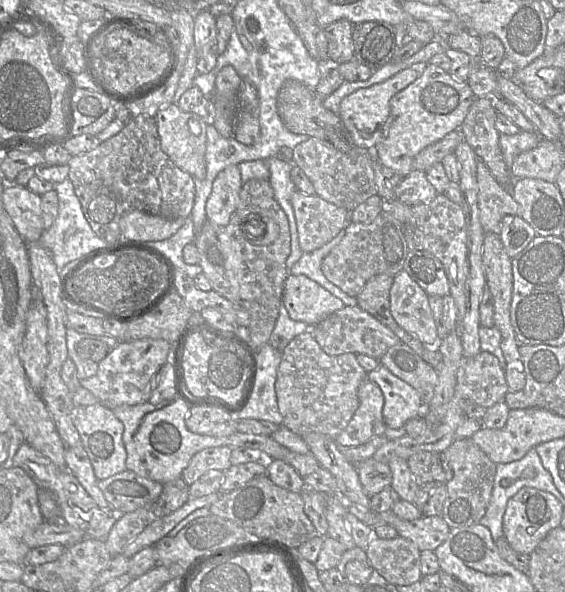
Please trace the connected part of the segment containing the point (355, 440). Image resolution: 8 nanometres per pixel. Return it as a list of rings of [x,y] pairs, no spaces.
[[[366,378],[359,386],[358,399],[359,406],[348,425],[335,437],[340,446],[359,446],[385,433],[386,424],[382,413],[384,396],[379,386]]]

